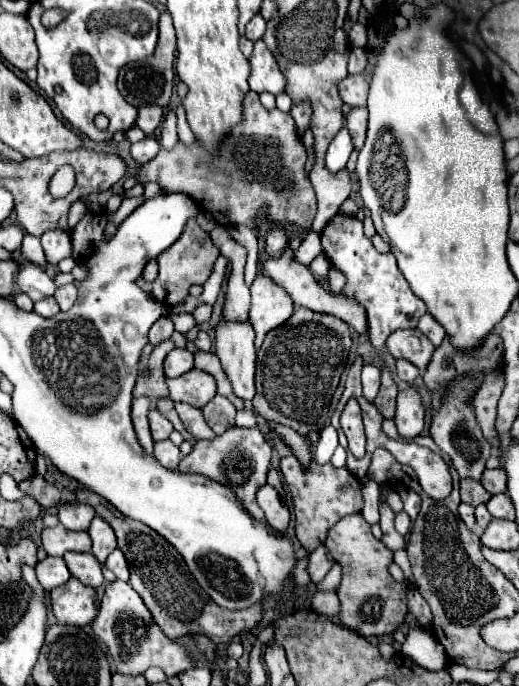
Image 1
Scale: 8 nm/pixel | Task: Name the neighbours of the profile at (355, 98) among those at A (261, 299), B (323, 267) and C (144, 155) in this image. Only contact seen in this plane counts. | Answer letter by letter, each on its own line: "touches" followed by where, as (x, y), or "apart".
A: apart
B: apart
C: apart

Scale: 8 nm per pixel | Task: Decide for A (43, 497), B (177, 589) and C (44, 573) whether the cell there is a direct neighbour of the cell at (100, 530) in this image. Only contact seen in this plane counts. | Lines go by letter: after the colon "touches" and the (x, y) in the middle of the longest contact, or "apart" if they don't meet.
A: apart
B: touches (109, 526)
C: apart

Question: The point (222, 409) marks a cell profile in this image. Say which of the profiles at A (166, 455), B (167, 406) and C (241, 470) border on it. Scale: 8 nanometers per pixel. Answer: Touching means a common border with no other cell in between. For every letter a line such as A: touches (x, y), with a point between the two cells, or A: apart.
A: apart
B: apart
C: touches (226, 430)

